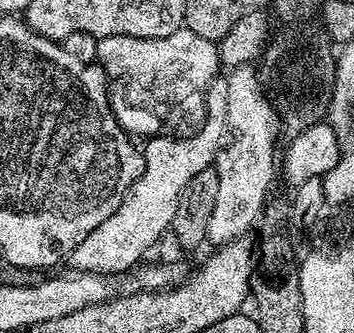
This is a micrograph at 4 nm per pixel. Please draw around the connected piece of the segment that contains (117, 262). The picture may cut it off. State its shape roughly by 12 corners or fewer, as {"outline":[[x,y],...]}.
{"outline":[[228,84],[206,87],[202,127],[151,137],[120,208],[68,255],[75,270],[123,274],[162,242],[180,194],[213,167]]}

